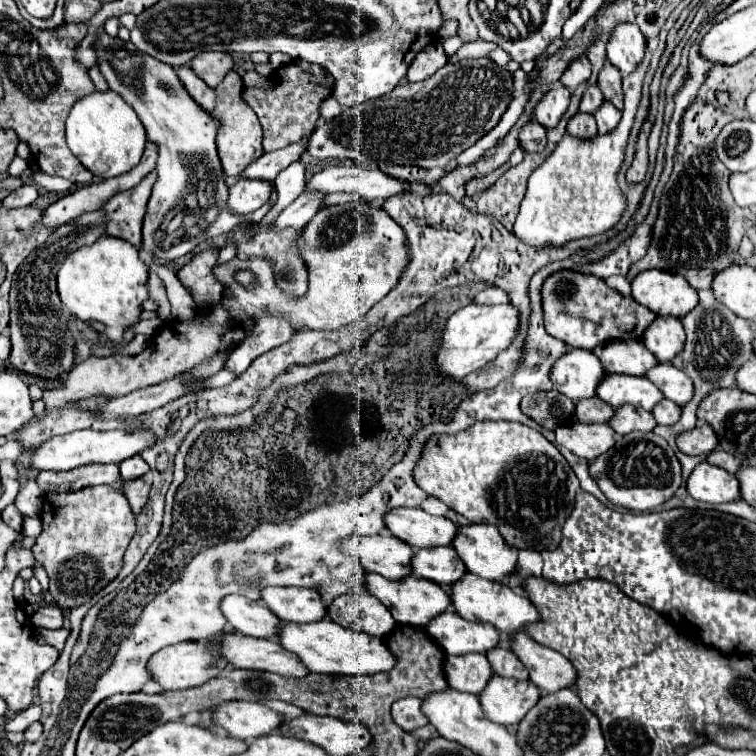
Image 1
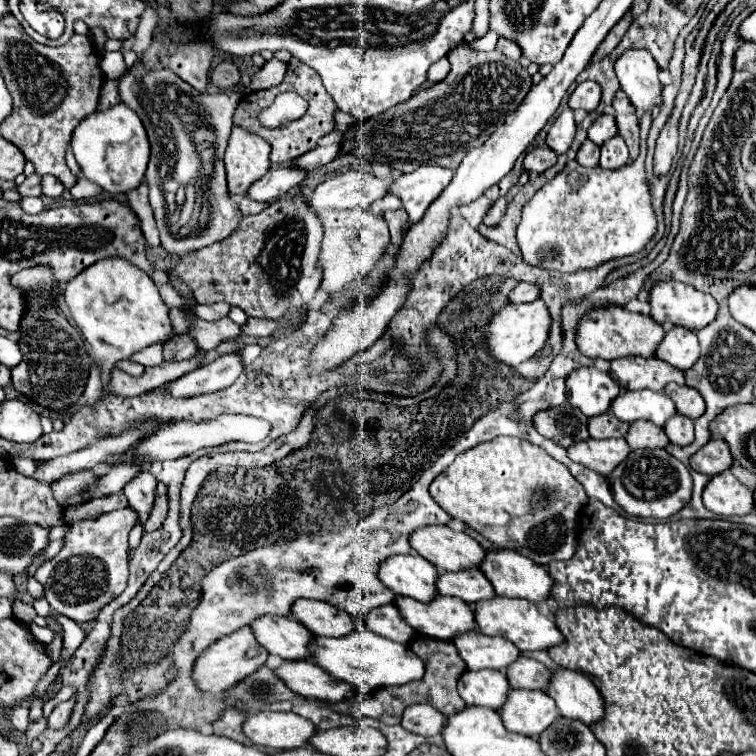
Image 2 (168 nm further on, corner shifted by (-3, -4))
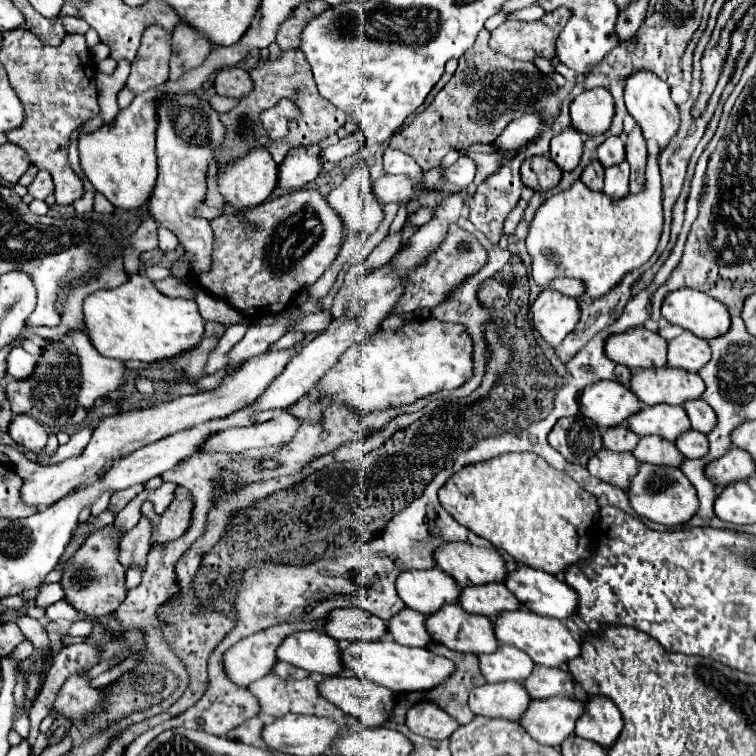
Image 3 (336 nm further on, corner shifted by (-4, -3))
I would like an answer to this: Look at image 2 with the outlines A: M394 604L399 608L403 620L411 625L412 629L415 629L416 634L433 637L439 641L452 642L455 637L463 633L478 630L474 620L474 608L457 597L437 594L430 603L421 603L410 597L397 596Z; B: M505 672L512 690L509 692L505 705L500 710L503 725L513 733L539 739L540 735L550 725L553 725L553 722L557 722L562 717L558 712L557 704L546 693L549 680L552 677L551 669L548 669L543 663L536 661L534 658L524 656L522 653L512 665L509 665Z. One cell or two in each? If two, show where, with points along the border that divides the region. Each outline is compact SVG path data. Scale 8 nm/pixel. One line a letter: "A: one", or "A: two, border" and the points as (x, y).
A: one
B: two, border (512, 689), (526, 688), (545, 691)

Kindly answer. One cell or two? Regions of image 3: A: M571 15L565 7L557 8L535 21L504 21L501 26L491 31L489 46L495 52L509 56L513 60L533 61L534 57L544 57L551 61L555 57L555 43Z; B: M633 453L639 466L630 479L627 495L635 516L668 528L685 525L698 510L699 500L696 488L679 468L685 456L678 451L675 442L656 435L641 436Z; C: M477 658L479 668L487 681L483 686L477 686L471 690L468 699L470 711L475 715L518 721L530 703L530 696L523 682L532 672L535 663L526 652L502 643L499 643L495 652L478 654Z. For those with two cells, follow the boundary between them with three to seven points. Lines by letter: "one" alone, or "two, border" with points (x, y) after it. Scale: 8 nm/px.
A: one
B: two, border (639, 463), (647, 461), (649, 463), (675, 465), (678, 467)
C: two, border (487, 681), (495, 682), (513, 679), (522, 683)

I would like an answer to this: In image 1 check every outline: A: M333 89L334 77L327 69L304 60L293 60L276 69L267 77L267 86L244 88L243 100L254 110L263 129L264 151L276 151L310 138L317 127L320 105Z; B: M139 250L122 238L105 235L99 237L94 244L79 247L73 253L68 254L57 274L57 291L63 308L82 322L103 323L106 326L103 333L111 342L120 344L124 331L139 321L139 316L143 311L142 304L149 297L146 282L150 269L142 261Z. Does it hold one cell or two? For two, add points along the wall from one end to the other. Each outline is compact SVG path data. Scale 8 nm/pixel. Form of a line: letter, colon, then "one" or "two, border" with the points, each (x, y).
A: one
B: one

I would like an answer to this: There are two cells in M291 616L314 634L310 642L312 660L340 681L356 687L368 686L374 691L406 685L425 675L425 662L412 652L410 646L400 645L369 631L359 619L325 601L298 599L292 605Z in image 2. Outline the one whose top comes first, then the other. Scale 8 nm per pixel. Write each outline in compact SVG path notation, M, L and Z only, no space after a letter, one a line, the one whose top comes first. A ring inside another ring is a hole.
M298 599L292 605L293 618L300 621L314 636L345 637L362 626L359 619L325 601Z
M361 626L345 637L314 636L310 642L312 660L340 681L356 687L368 686L377 690L385 687L406 685L425 675L425 662L412 652L410 646L387 640Z

